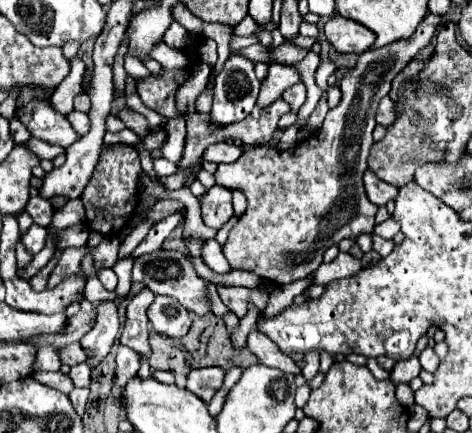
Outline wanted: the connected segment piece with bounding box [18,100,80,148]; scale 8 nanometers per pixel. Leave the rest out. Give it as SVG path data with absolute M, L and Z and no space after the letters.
M30 102L18 112L18 120L26 124L30 134L34 138L40 138L48 144L58 144L68 148L76 140L80 140L80 134L72 128L72 124L52 108L50 102Z

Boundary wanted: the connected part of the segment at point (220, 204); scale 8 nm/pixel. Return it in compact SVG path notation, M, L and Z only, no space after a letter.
M212 186L202 198L202 220L206 226L220 230L232 216L232 190L224 186Z

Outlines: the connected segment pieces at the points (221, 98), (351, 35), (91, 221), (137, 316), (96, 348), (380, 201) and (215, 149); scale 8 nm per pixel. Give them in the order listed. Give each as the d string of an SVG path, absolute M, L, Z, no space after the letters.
M230 56L224 70L216 76L212 122L230 124L244 120L256 106L260 80L254 74L254 62L244 56Z
M334 14L326 26L324 26L324 34L328 38L328 42L342 54L362 54L372 46L372 40L376 36L372 36L372 32L368 28L364 28L362 24L356 24L348 18L342 18L340 14Z
M114 144L110 148L106 146L102 148L100 164L96 166L92 180L88 182L88 186L80 196L86 208L86 224L90 230L100 234L116 234L124 224L130 222L132 212L138 204L138 198L134 196L136 196L136 180L140 172L142 172L140 158L132 146Z
M142 288L134 298L130 298L124 330L120 336L120 344L130 346L132 350L140 352L140 356L146 356L150 352L146 310L152 304L152 300L154 300L154 294L150 288Z
M102 300L96 306L96 322L92 330L80 340L84 350L92 352L92 356L88 356L90 366L96 366L110 352L114 338L118 334L118 326L120 322L118 322L116 304L110 300Z
M370 168L364 172L364 188L366 188L366 194L368 198L378 204L378 206L384 206L390 198L396 198L396 192L398 188L392 186L392 184L386 184L384 180L380 180Z
M216 142L216 144L210 144L206 150L204 150L204 160L208 162L232 162L232 160L238 160L242 154L242 148L236 146L236 144L226 144L226 142Z

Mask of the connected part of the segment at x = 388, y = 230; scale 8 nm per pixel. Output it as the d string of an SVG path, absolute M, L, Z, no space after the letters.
M388 218L386 222L374 226L374 234L380 236L380 238L386 238L386 240L392 240L398 232L400 232L400 226L398 226L396 220L392 220L392 218Z

